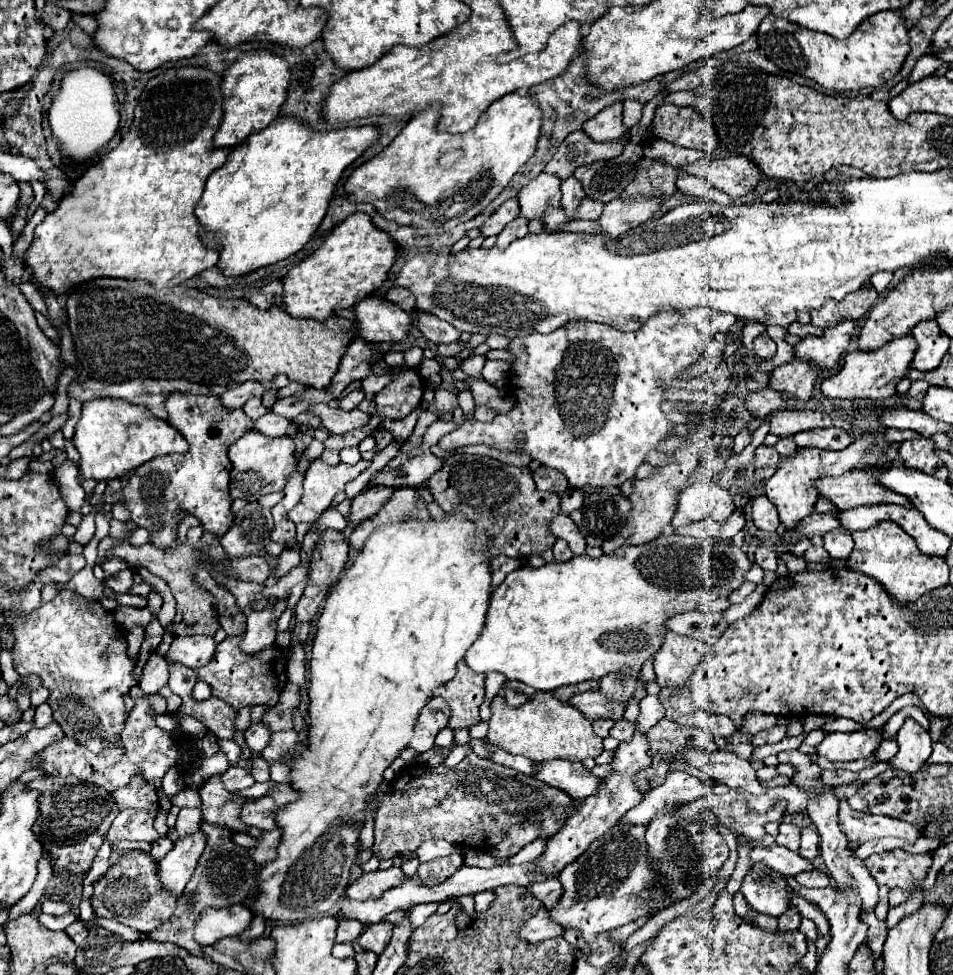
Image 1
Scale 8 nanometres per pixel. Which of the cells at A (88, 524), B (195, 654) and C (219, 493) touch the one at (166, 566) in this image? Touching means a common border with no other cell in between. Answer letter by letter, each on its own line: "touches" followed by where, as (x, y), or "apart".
A: apart
B: touches (194, 634)
C: touches (161, 546)

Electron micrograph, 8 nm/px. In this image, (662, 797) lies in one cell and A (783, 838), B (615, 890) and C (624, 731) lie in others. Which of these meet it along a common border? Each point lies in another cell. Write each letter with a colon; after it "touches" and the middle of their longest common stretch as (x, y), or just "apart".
A: apart
B: touches (631, 824)
C: apart

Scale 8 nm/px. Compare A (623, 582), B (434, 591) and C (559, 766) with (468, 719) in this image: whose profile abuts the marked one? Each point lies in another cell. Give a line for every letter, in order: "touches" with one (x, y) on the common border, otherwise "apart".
A: touches (473, 670)
B: touches (450, 679)
C: apart

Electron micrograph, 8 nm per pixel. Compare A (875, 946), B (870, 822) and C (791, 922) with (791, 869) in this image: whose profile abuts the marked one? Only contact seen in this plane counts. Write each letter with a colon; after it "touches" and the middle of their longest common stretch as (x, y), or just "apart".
A: apart
B: apart
C: apart

